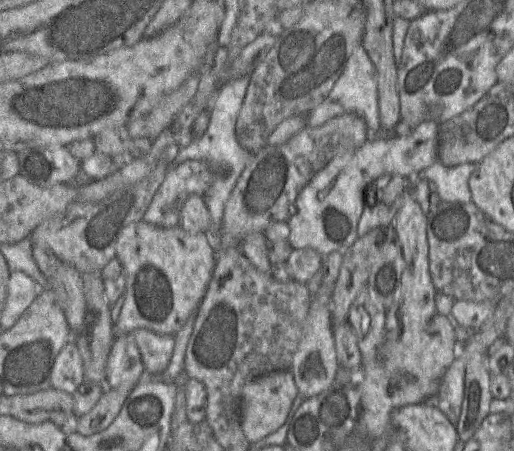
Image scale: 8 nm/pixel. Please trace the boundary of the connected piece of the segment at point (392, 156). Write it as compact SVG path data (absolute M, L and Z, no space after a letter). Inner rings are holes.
M427 120L419 124L416 130L406 137L397 135L369 138L361 147L347 151L333 158L323 169L317 172L299 193L292 215L287 223L290 228L289 242L293 249L311 248L323 257L331 252L343 252L358 238L357 227L365 205L373 191L380 187L385 175L400 175L420 179L422 171L438 161L439 123Z

